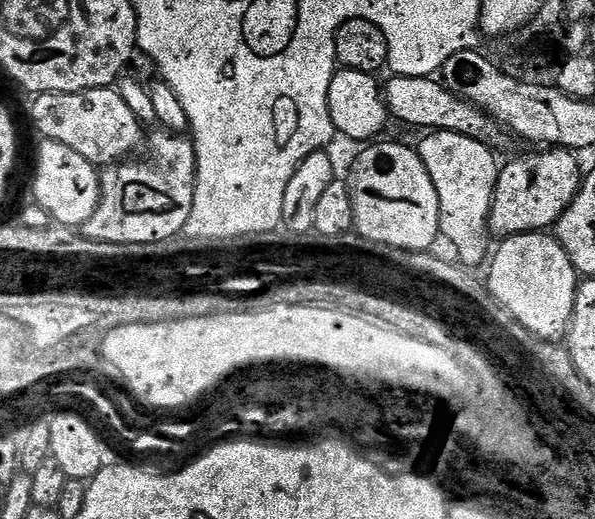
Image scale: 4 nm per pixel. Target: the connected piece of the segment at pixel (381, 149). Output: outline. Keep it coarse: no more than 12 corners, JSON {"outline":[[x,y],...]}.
{"outline":[[412,146],[364,148],[347,176],[354,228],[428,252],[439,193]]}

